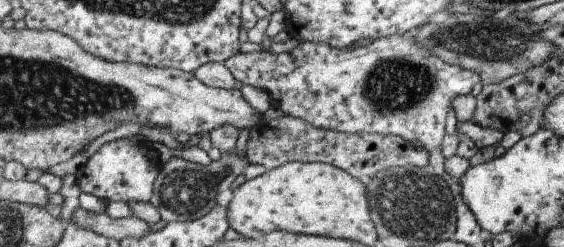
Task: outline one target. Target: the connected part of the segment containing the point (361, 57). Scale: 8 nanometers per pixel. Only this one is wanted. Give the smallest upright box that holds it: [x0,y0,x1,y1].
[225,35,482,181]

